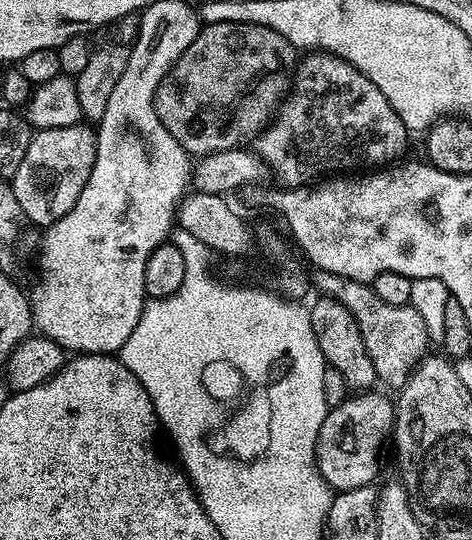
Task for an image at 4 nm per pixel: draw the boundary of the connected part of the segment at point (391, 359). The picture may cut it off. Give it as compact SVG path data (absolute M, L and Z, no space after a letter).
M321 270L313 274L315 276L312 276L312 280L313 283L314 280L318 283L319 293L333 296L341 304L348 306L348 310L356 318L356 326L360 326L360 334L368 350L368 358L372 358L372 366L376 366L378 380L386 383L387 389L402 389L406 385L406 379L427 355L430 344L428 330L424 330L424 321L420 314L416 314L409 303L404 306L388 306L388 302L380 302L369 283L345 280L343 276L334 276L331 272Z

